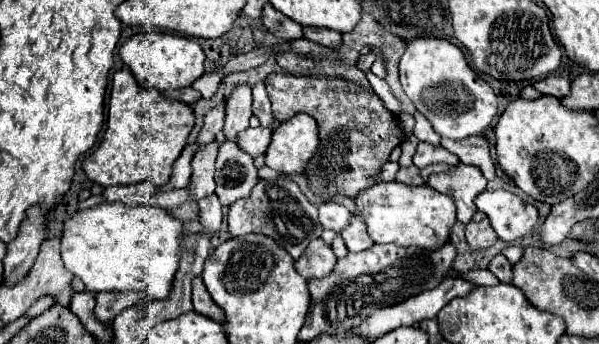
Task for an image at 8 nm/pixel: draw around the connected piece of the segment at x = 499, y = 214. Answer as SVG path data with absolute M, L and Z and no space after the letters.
M485 190L475 198L475 206L489 216L503 242L525 238L541 226L537 208L507 190Z

